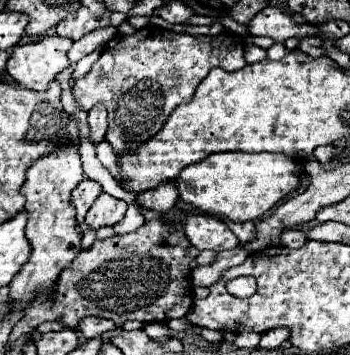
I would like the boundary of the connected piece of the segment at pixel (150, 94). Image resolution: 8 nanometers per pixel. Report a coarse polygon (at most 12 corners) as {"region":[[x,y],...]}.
{"region":[[233,32],[115,34],[75,80],[103,102],[117,154],[155,136],[211,68],[241,70]]}

